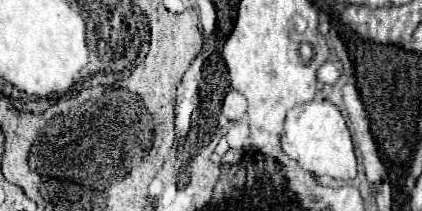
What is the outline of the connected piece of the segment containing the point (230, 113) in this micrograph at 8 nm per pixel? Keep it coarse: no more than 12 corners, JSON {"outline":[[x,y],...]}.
{"outline":[[231,90],[223,102],[223,114],[235,122],[247,114],[247,100]]}

